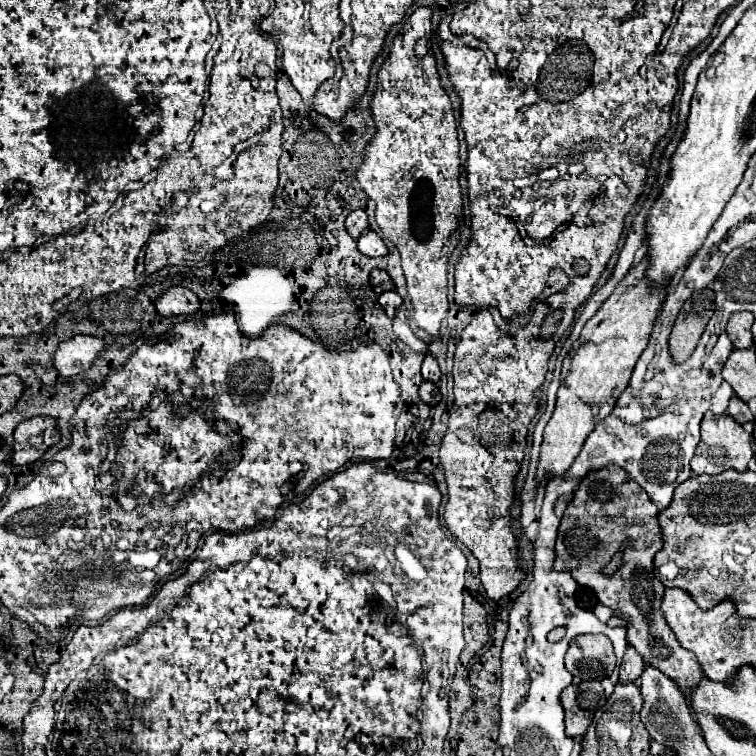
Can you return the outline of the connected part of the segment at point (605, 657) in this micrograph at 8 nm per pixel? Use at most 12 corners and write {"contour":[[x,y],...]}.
{"contour":[[602,634],[578,636],[566,652],[576,682],[604,680],[616,666]]}

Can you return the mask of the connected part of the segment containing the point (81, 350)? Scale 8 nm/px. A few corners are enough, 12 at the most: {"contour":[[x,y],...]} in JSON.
{"contour":[[94,336],[62,342],[54,368],[62,376],[88,370],[106,342]]}

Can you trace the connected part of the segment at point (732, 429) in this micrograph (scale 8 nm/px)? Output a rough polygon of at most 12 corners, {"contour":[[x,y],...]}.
{"contour":[[706,412],[694,474],[744,472],[750,436],[730,414]]}

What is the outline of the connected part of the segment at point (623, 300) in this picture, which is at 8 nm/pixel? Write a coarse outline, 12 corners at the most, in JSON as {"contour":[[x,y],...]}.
{"contour":[[648,256],[564,358],[538,480],[560,476],[612,412],[670,278]]}

